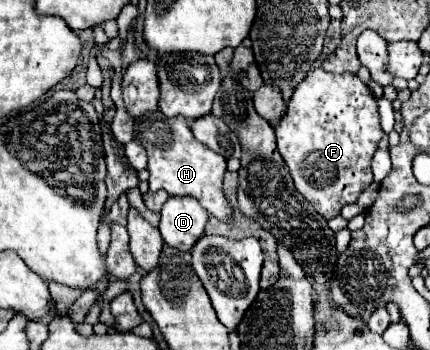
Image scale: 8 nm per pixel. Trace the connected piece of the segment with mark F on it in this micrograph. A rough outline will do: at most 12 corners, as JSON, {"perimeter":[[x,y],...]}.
{"perimeter":[[314,68],[276,130],[326,220],[372,184],[378,104]]}

